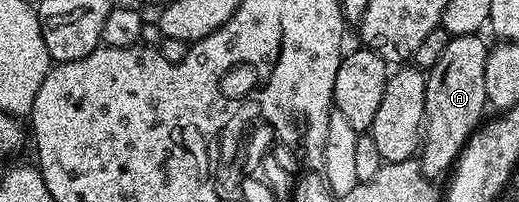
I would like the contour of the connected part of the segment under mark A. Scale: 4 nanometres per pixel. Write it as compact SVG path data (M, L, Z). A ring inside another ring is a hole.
M480 33L450 37L447 48L443 48L443 56L439 56L439 60L435 60L435 64L427 72L425 121L423 123L423 141L419 146L419 161L422 172L434 180L440 179L440 174L448 175L452 171L458 156L461 155L462 148L465 147L465 141L477 131L478 126L486 117L485 65L491 46L490 43L485 43L481 37Z

